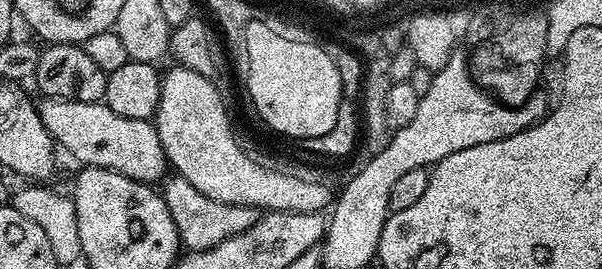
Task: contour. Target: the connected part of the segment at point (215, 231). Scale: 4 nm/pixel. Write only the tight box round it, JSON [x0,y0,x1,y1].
[162,174,261,251]

